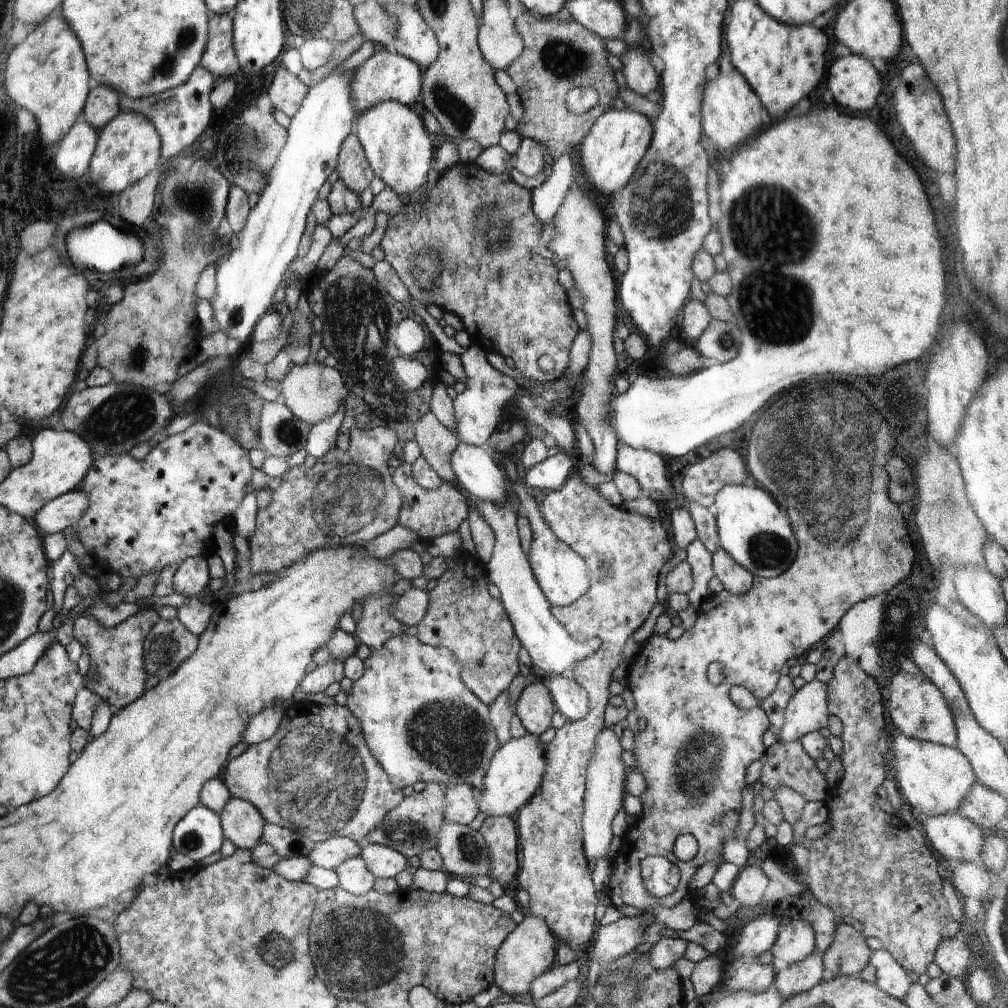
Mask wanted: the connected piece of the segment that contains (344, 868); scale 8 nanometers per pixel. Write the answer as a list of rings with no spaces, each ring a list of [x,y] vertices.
[[[361,856],[344,860],[335,872],[338,876],[339,888],[348,894],[358,897],[374,889],[376,877],[368,871]]]

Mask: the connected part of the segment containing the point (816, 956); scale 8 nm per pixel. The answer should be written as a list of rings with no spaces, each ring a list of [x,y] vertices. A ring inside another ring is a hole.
[[[815,951],[800,962],[794,962],[776,974],[774,987],[783,998],[809,992],[820,984],[823,975],[823,956]]]

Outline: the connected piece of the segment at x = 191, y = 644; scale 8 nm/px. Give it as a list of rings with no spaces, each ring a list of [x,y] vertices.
[[[158,620],[143,648],[148,676],[166,678],[197,650],[199,638],[190,634],[179,620]]]

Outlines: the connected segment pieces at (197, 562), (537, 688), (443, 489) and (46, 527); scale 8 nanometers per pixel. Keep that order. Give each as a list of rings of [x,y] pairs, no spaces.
[[[205,556],[184,560],[172,578],[174,592],[187,599],[196,597],[206,586],[209,586],[209,583],[210,574]]]
[[[543,677],[524,688],[515,706],[515,714],[520,718],[526,732],[538,737],[551,728],[552,716],[555,712]]]
[[[404,461],[392,474],[392,480],[402,496],[402,508],[398,525],[412,530],[420,539],[434,539],[458,531],[460,524],[468,517],[468,506],[472,499],[467,497],[457,486],[443,483],[436,490],[421,488],[412,480],[409,465]]]
[[[79,488],[44,504],[34,520],[45,534],[62,533],[66,528],[74,528],[88,506],[89,498]]]

